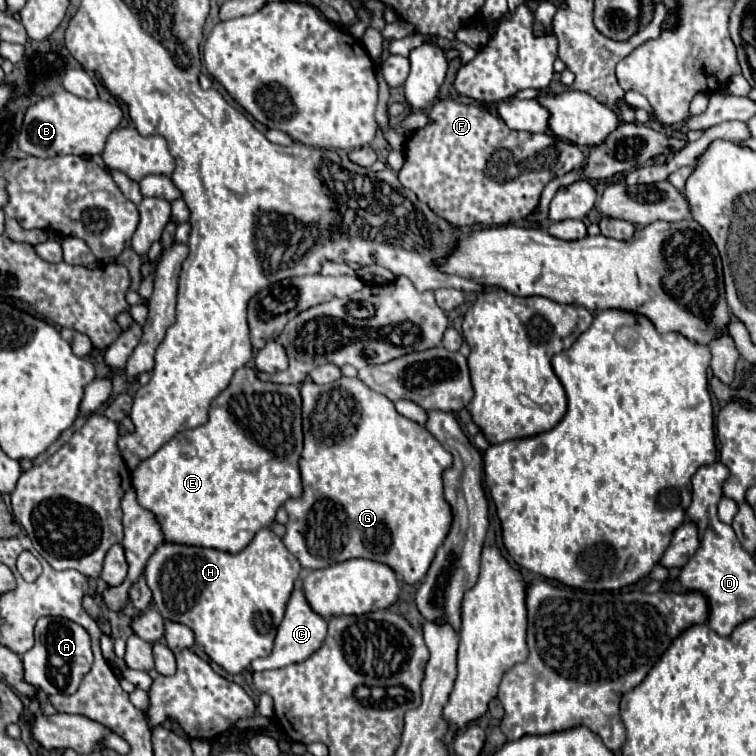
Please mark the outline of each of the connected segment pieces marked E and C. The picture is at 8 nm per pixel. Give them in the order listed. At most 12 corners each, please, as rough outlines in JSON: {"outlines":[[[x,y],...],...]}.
{"outlines":[[[243,367],[133,471],[167,543],[239,553],[301,495],[301,395]],[[297,585],[277,629],[273,653],[253,671],[281,669],[313,655],[327,635]]]}

